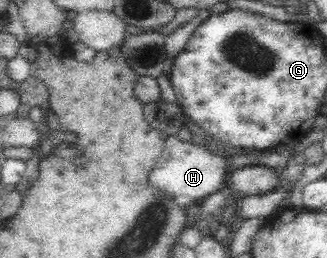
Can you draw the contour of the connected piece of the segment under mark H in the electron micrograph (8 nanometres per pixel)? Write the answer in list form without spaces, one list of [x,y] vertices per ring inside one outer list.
[[[172,134],[165,140],[164,152],[160,160],[156,161],[154,169],[148,173],[145,183],[179,203],[200,203],[206,196],[218,192],[222,187],[222,180],[228,170],[226,159],[227,157],[216,154],[208,146],[196,145],[192,141],[180,142]]]

